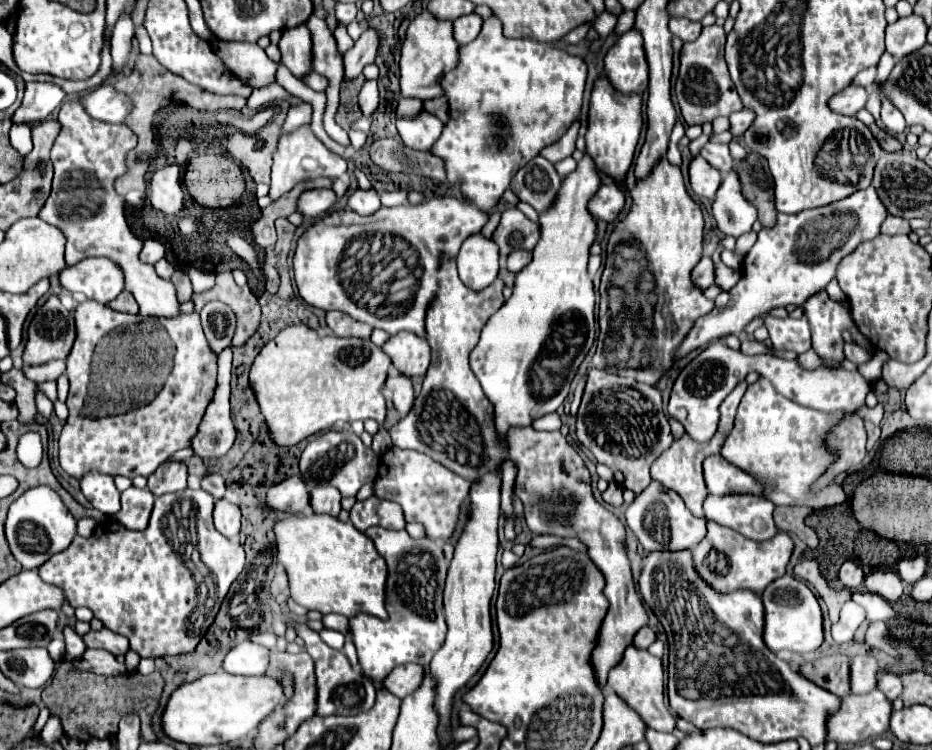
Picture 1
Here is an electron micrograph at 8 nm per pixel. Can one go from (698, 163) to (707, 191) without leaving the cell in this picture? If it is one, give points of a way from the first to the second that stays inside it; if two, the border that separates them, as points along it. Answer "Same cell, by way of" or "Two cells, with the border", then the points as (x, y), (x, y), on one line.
Same cell, by way of (700, 179)

